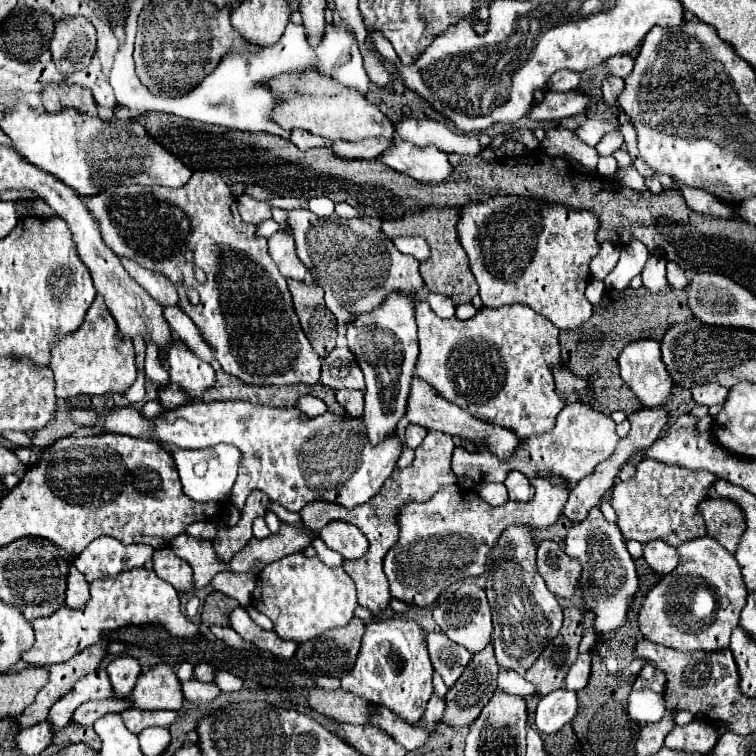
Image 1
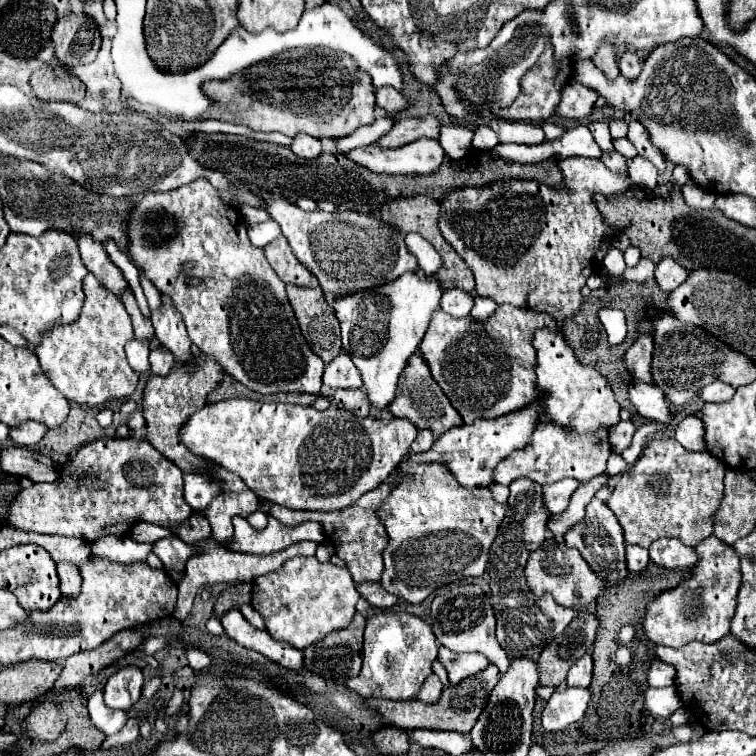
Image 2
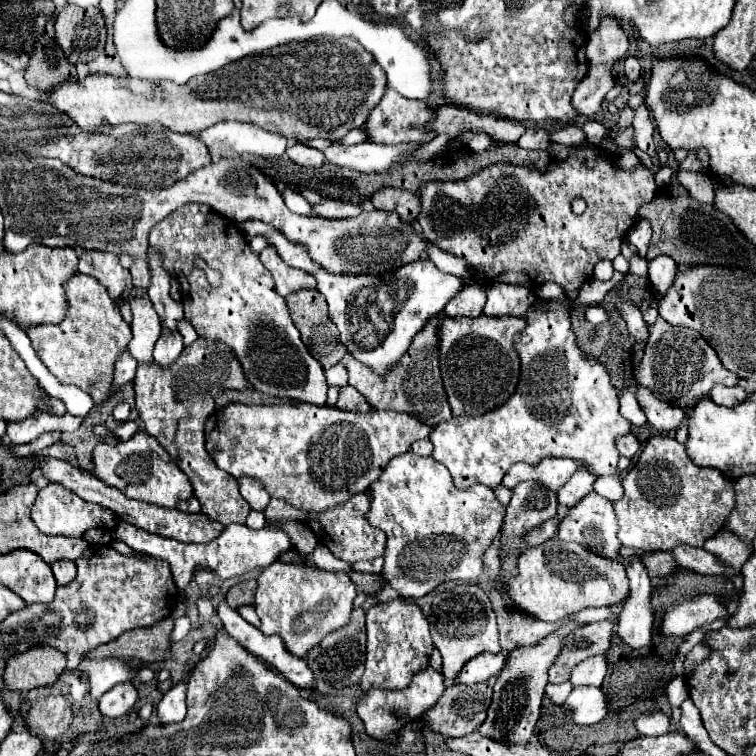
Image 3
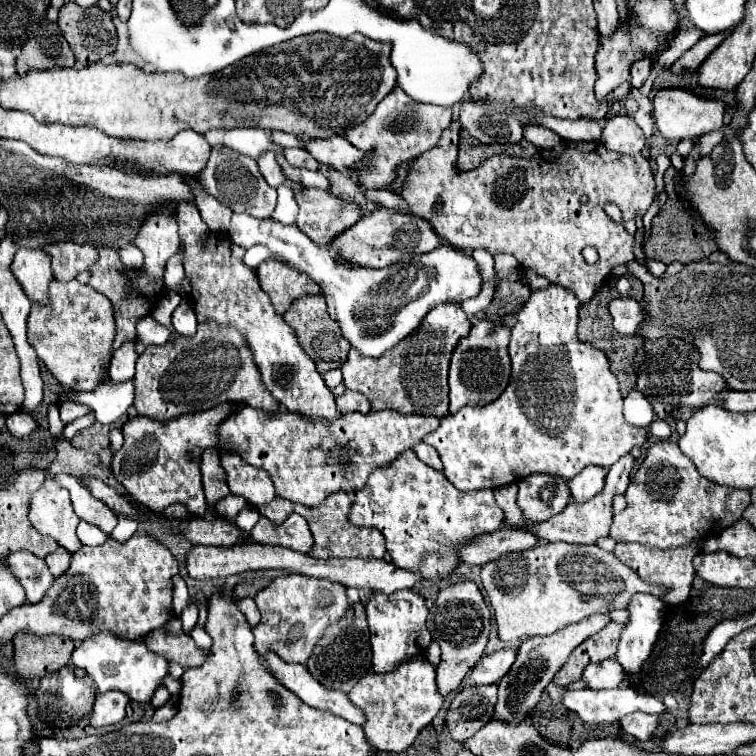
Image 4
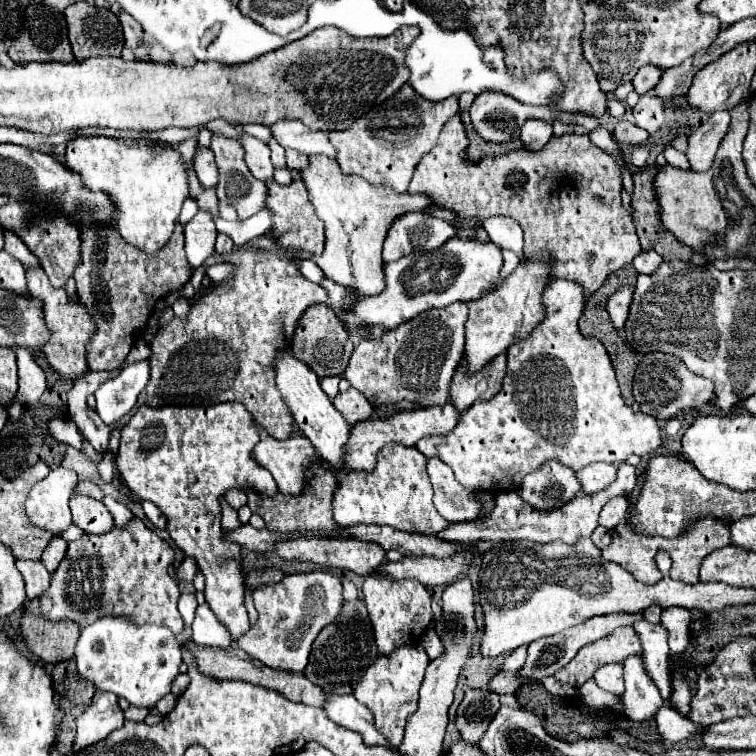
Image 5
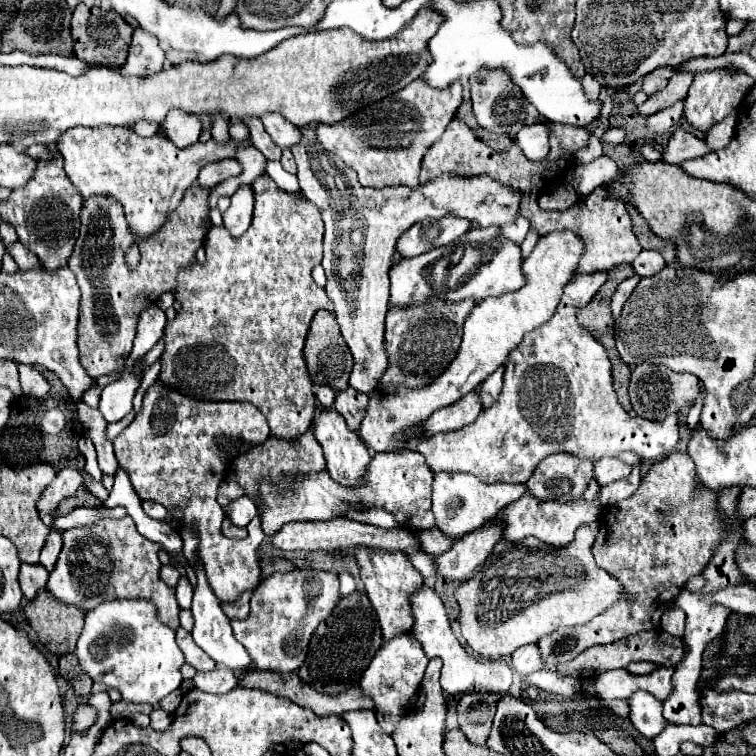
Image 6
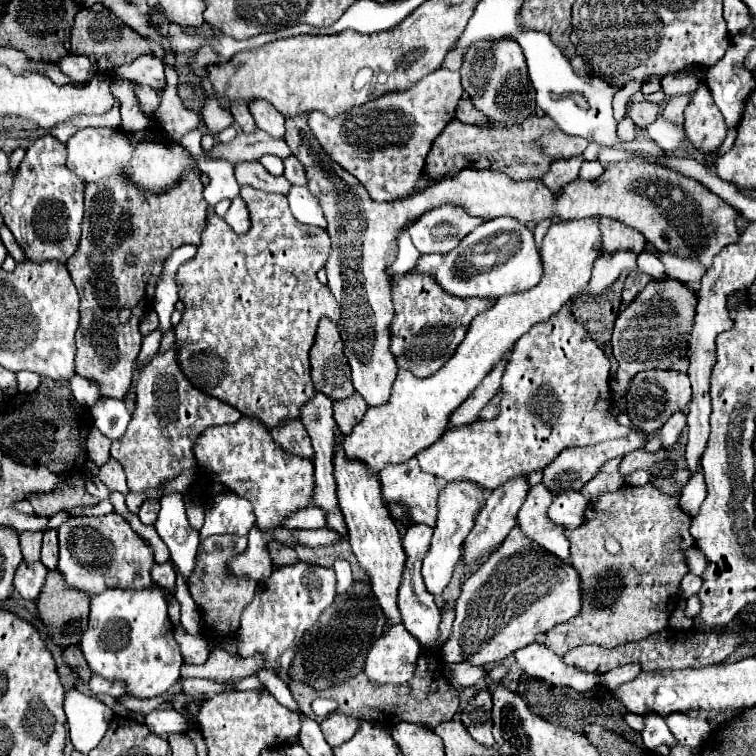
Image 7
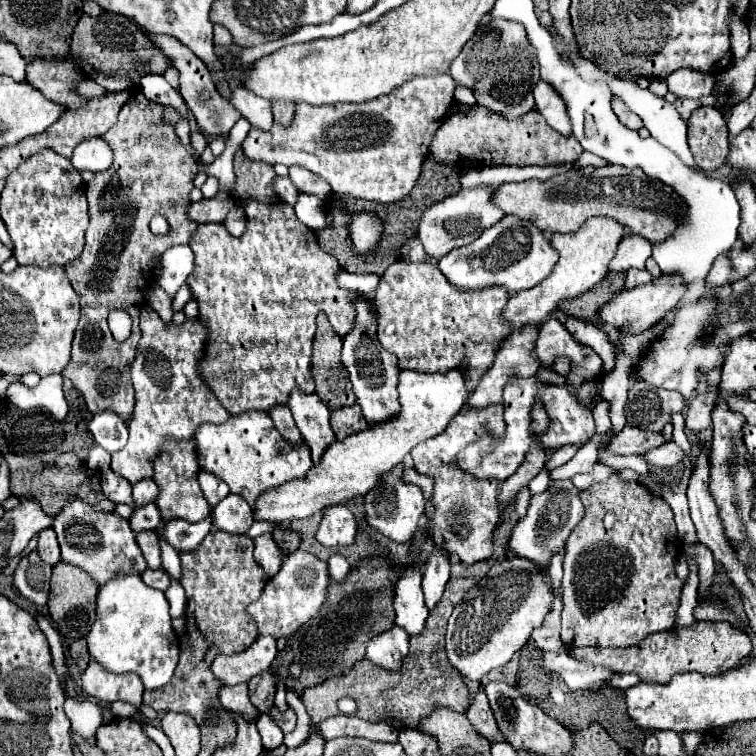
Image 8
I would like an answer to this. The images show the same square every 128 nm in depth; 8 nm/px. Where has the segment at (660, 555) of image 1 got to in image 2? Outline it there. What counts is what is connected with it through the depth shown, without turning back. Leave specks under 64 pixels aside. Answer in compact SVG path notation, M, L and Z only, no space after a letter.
M658 538L648 552L650 558L664 568L692 568L698 562L694 548L682 544L678 538Z

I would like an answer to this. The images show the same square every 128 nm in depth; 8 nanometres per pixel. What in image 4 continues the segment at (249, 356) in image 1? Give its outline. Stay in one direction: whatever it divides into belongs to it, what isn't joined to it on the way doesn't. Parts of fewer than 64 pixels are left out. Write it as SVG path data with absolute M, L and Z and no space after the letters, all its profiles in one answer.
M182 202L176 214L182 238L180 242L184 244L184 268L186 276L192 280L192 308L198 322L216 320L218 324L238 328L250 344L264 386L282 406L286 406L288 412L300 414L302 418L308 418L308 422L336 420L340 412L336 408L334 394L326 388L314 362L296 342L292 328L272 310L270 298L256 282L256 272L242 264L244 248L236 246L226 234L214 234L214 242L202 242L204 238L212 238L212 232L192 202Z

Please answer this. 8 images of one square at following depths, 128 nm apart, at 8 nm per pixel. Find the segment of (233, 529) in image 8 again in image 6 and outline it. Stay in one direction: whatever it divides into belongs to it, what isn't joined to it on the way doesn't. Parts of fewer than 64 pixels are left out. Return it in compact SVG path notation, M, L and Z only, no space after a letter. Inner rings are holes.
M240 496L238 500L234 500L228 506L223 507L225 516L238 527L246 527L250 520L258 514L256 504L248 498L248 496ZM198 550L194 552L196 556L196 566L194 566L194 574L196 574L196 590L194 590L194 600L192 600L192 614L194 614L194 642L216 662L216 664L224 664L228 668L232 668L234 672L252 672L256 666L252 662L252 658L248 656L248 652L244 650L244 646L232 636L232 628L230 628L230 620L228 616L220 610L218 598L214 596L208 580L206 580L206 572L204 572L204 564L198 556Z

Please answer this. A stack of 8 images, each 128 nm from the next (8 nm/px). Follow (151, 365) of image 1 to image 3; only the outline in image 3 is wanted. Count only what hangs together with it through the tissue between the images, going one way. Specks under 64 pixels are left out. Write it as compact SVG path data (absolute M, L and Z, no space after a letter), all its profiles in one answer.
M162 330L162 336L160 340L156 342L156 348L154 348L154 360L158 364L170 364L172 360L176 360L176 356L180 356L180 352L184 350L184 344L182 344L182 336L178 332L172 332L172 330Z

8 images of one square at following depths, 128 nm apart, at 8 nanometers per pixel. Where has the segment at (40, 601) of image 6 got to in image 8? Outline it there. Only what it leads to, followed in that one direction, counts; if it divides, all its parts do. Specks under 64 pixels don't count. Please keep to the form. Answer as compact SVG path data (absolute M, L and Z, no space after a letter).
M58 562L52 570L52 594L48 602L50 618L56 626L56 630L62 634L64 640L72 642L76 638L84 638L96 618L96 596L98 596L98 584L78 566Z

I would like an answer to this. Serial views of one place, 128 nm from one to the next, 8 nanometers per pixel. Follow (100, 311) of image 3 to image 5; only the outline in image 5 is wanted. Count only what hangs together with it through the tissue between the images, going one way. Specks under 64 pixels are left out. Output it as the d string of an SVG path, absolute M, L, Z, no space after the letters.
M40 266L26 268L26 280L28 280L28 292L34 298L42 300L44 318L48 328L52 330L52 338L48 340L48 344L42 346L42 352L46 354L48 362L60 374L70 378L76 378L76 374L88 372L88 366L84 364L84 346L88 344L88 338L92 338L92 322L88 320L88 312L84 310L84 306L80 306L76 300L70 300L68 294L64 294L64 288L54 288Z

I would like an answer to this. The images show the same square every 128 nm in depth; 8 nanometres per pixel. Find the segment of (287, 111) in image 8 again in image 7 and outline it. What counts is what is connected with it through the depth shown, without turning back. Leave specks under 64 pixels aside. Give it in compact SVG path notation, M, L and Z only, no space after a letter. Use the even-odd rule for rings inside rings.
M298 114L294 118L286 118L286 142L292 148L294 156L300 158L300 162L304 162L306 170L308 170L308 188L312 194L316 194L316 198L320 200L320 206L324 210L324 216L328 220L328 234L332 240L332 254L326 262L326 272L328 272L328 288L334 294L334 298L340 302L342 306L342 318L338 322L338 330L344 342L344 352L352 370L352 384L356 388L356 392L366 400L368 406L380 406L386 404L390 398L390 390L392 384L396 380L396 358L390 352L390 334L388 334L388 324L392 320L394 314L394 306L390 300L390 276L386 274L386 266L392 264L394 254L396 254L396 238L398 234L404 230L404 222L414 222L416 218L420 218L424 212L442 206L442 204L456 204L456 206L464 206L470 214L482 216L486 220L498 218L498 216L512 216L518 222L542 222L542 220L560 220L560 222L570 222L570 220L580 220L586 216L606 216L606 218L614 218L634 230L640 230L640 234L644 234L646 242L652 244L656 250L664 252L664 250L672 250L672 252L680 252L680 254L698 254L700 262L704 262L704 266L712 264L712 258L730 242L736 242L738 232L736 232L736 220L740 218L740 212L734 210L730 204L726 204L720 196L716 196L714 192L710 192L704 184L700 184L694 178L682 176L680 172L674 172L666 166L660 164L652 164L652 162L640 162L640 160L628 160L628 162L616 162L616 164L608 164L604 168L604 174L596 180L580 180L576 178L574 182L568 182L560 192L552 192L548 190L540 180L520 180L514 182L512 178L508 178L502 172L494 172L494 170L462 170L460 174L456 174L454 178L444 178L440 182L434 182L432 186L428 186L428 190L396 200L396 202L372 202L372 198L368 198L368 194L364 194L364 188L358 186L358 182L346 172L340 170L338 166L328 166L328 164L320 164L320 160L324 158L320 154L320 146L316 142L316 138L312 138L312 132L308 130L306 124L306 114ZM712 222L718 224L718 232L712 230ZM706 224L708 224L708 242L706 242ZM358 340L358 342L354 342Z

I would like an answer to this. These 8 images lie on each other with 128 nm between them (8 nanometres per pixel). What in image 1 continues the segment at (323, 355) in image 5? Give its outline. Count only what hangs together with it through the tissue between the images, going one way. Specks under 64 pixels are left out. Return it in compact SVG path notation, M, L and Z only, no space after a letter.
M288 280L294 310L312 348L324 358L336 346L336 318L324 304L324 290L318 284Z

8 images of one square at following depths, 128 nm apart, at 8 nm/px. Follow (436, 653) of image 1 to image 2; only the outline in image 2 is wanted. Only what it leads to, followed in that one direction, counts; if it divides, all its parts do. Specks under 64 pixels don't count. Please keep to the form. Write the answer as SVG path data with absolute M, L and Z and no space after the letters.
M442 646L438 652L438 658L448 670L448 678L452 684L458 684L468 676L474 676L476 672L484 670L490 664L484 654L452 654L448 648L442 648Z

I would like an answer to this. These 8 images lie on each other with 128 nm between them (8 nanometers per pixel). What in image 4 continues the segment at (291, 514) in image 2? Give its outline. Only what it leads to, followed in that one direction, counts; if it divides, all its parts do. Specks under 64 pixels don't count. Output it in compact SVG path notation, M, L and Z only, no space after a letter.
M334 492L320 506L314 506L314 508L294 504L290 500L276 496L270 504L258 506L258 512L262 516L266 516L274 526L282 524L292 512L304 516L308 522L308 528L312 532L312 538L314 538L312 550L308 552L308 556L312 556L312 558L382 558L386 554L384 536L376 528L358 528L358 526L350 524L348 522L350 506L352 506L352 502L346 492Z

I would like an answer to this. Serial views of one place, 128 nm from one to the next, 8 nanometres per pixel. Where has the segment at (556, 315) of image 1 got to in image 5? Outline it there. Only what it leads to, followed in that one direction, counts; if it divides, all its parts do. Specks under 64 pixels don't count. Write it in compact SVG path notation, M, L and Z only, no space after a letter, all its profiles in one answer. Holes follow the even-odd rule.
M456 114L444 124L436 146L418 162L408 188L408 192L424 190L426 194L432 194L432 198L436 198L442 208L454 210L458 214L458 222L454 222L456 228L478 228L480 222L490 216L510 216L518 220L524 230L524 254L532 256L538 250L554 252L552 278L580 282L586 294L596 292L608 274L630 264L642 252L632 216L622 206L620 166L604 150L592 144L588 136L578 136L572 132L552 136L552 140L540 152L528 152L522 148L500 156L482 156L478 162L468 162L468 144L470 142L464 124ZM572 238L584 238L584 246L572 246Z

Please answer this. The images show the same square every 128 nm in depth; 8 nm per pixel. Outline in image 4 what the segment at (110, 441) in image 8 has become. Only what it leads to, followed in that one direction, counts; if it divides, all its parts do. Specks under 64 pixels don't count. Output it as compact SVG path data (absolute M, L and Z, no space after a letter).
M134 380L126 382L106 382L98 384L92 392L76 392L74 402L88 404L96 412L96 420L102 424L112 424L122 418L134 404Z

